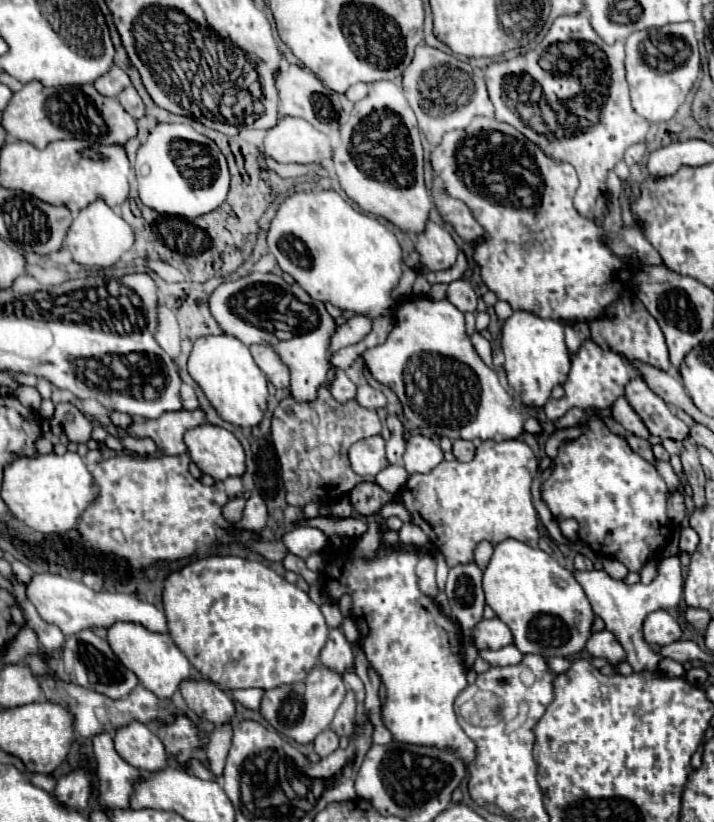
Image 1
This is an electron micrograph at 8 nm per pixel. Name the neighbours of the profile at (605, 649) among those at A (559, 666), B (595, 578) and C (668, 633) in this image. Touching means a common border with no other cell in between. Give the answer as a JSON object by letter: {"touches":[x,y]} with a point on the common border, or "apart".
{"A":"apart","B":{"touches":[617,641]},"C":"apart"}

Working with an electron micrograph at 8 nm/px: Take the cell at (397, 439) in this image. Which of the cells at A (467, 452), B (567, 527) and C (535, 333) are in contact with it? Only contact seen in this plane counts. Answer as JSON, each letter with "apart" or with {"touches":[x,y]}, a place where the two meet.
{"A":"apart","B":"apart","C":"apart"}

